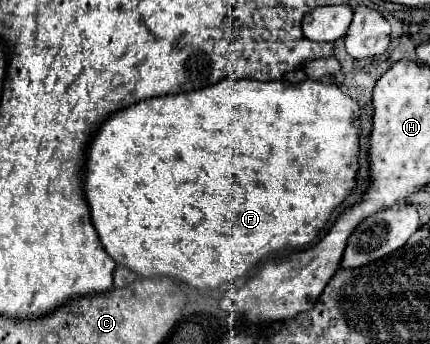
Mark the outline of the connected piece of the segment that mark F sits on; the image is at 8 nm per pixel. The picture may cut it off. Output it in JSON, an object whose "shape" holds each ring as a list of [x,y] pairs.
{"shape":[[[221,79],[211,87],[199,91],[161,95],[155,99],[143,99],[131,107],[113,111],[103,119],[99,129],[91,135],[89,151],[85,147],[83,161],[83,195],[89,203],[89,213],[93,227],[105,247],[105,251],[123,267],[135,271],[141,277],[159,277],[167,275],[177,281],[183,281],[195,289],[215,289],[233,279],[239,279],[249,273],[263,257],[285,247],[299,249],[315,241],[315,235],[329,221],[331,211],[345,199],[353,187],[355,173],[359,169],[357,151],[359,151],[359,105],[347,97],[335,83],[323,83],[305,79],[301,83],[291,83],[287,79],[261,83],[257,79]]]}

